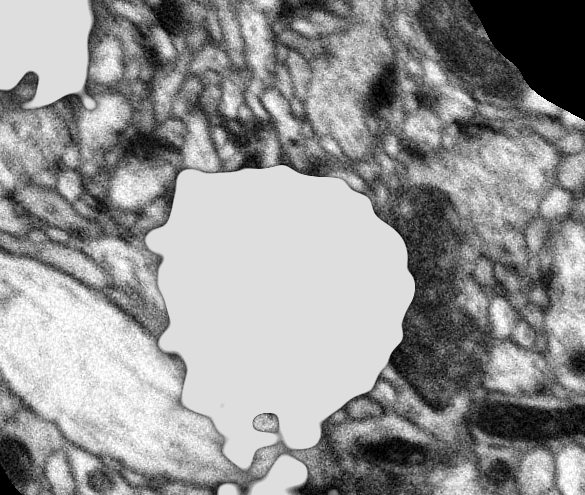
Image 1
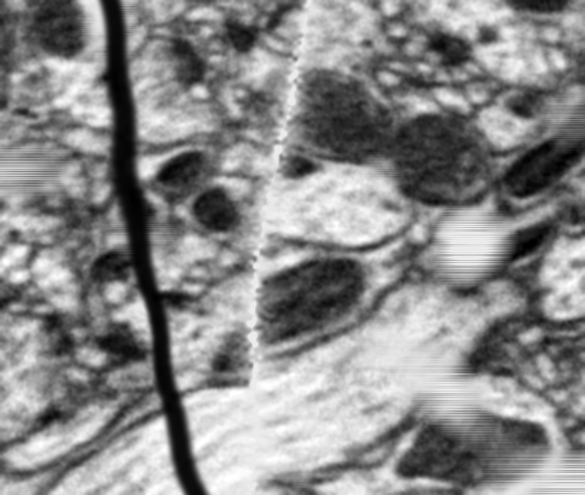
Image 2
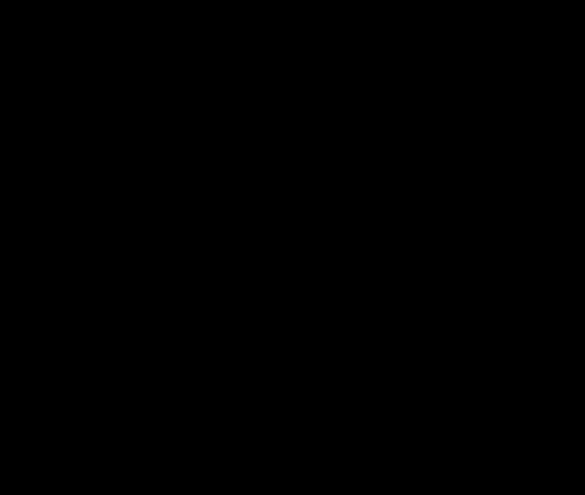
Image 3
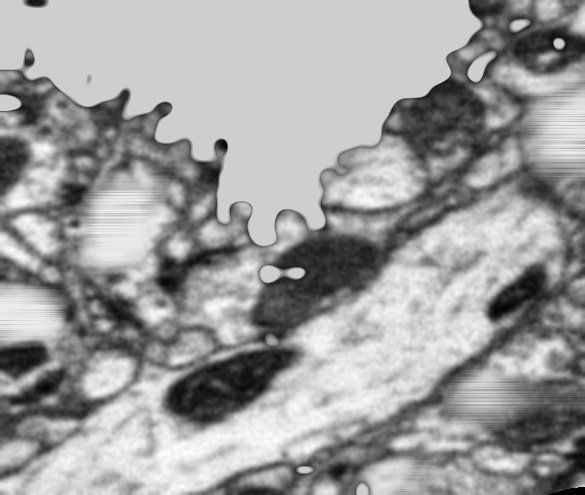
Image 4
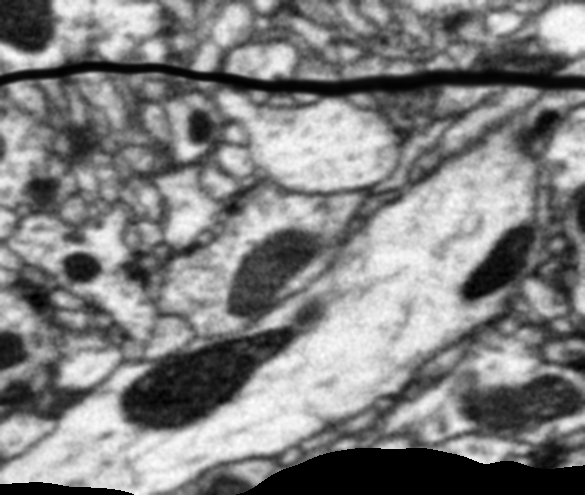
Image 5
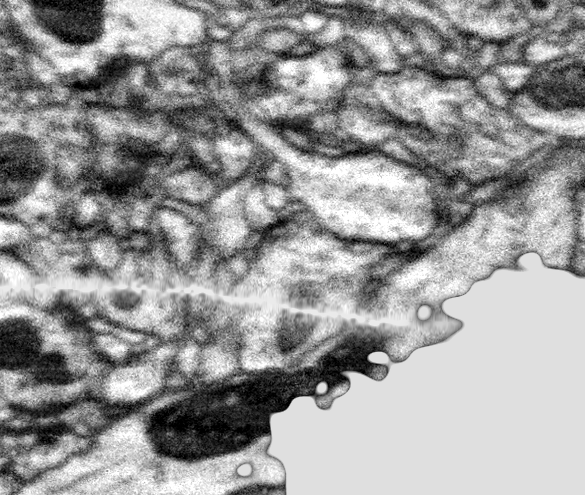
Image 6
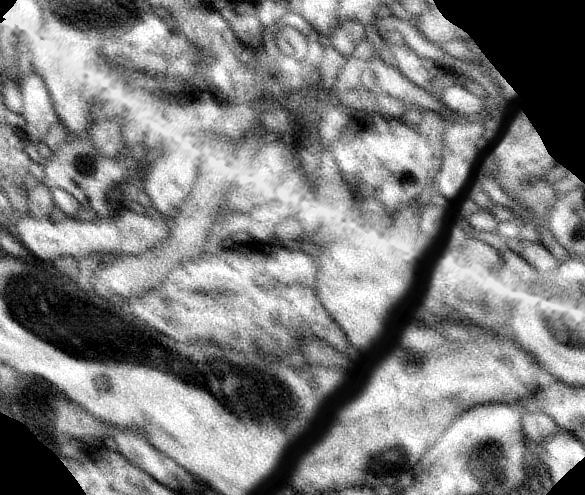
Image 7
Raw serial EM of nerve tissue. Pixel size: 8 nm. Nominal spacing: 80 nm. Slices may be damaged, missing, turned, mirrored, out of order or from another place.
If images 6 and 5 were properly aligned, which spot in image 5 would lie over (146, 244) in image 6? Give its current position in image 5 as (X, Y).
(115, 217)

